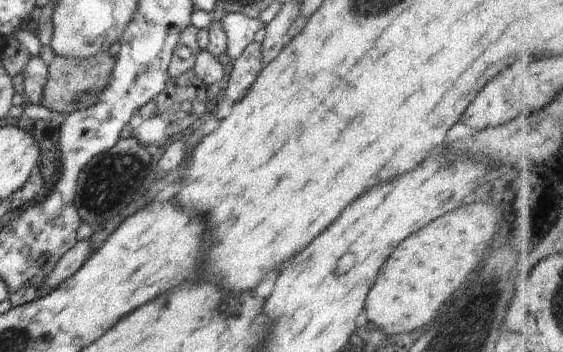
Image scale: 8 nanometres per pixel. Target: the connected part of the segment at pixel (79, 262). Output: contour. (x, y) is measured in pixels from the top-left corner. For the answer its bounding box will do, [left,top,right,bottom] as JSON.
[41,240,95,288]

